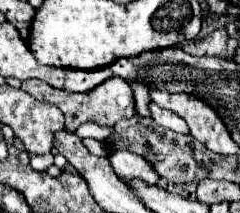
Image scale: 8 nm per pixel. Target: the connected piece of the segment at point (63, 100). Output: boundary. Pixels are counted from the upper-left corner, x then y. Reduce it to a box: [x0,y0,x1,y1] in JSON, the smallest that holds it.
[21,77,135,131]

